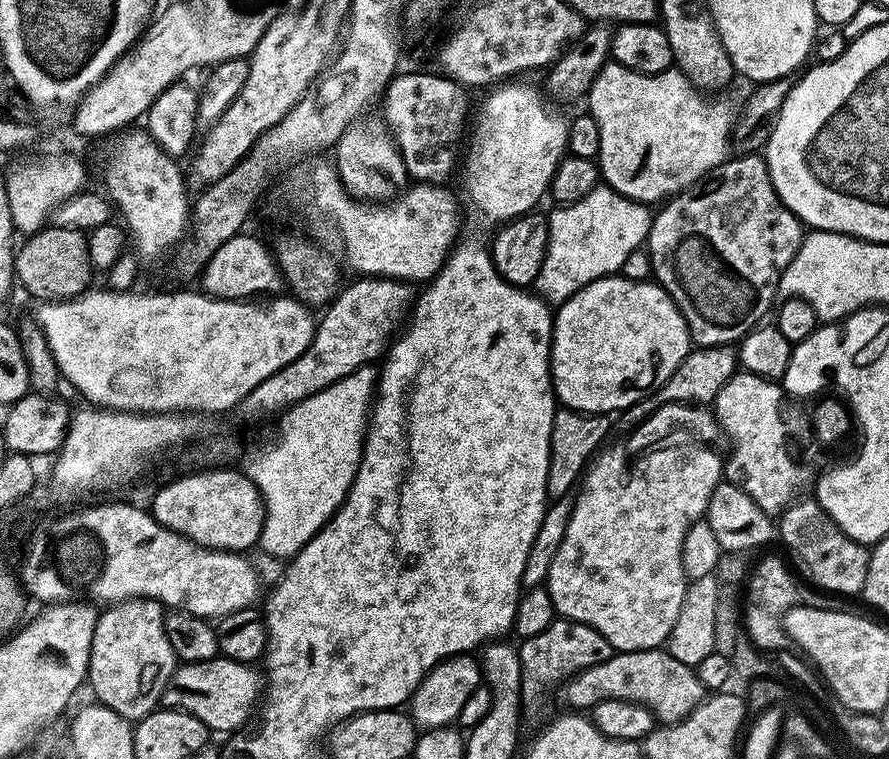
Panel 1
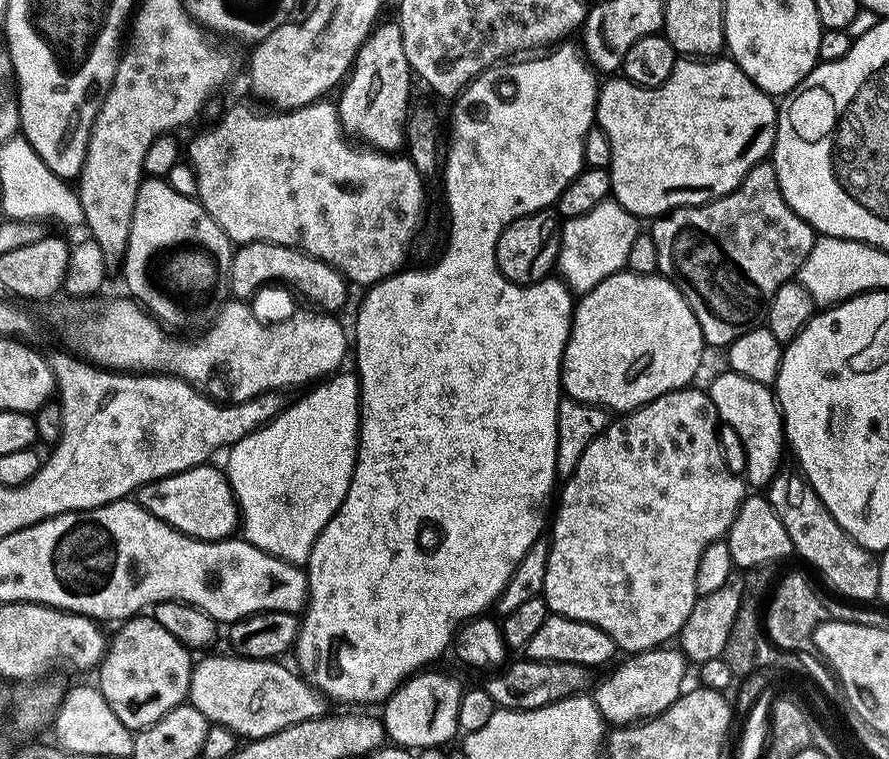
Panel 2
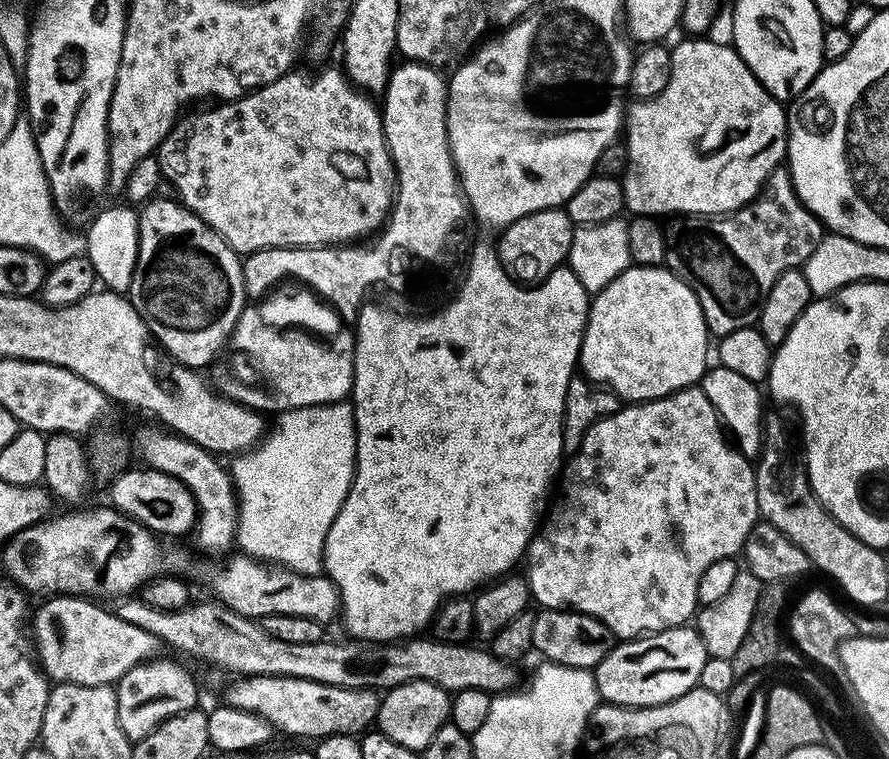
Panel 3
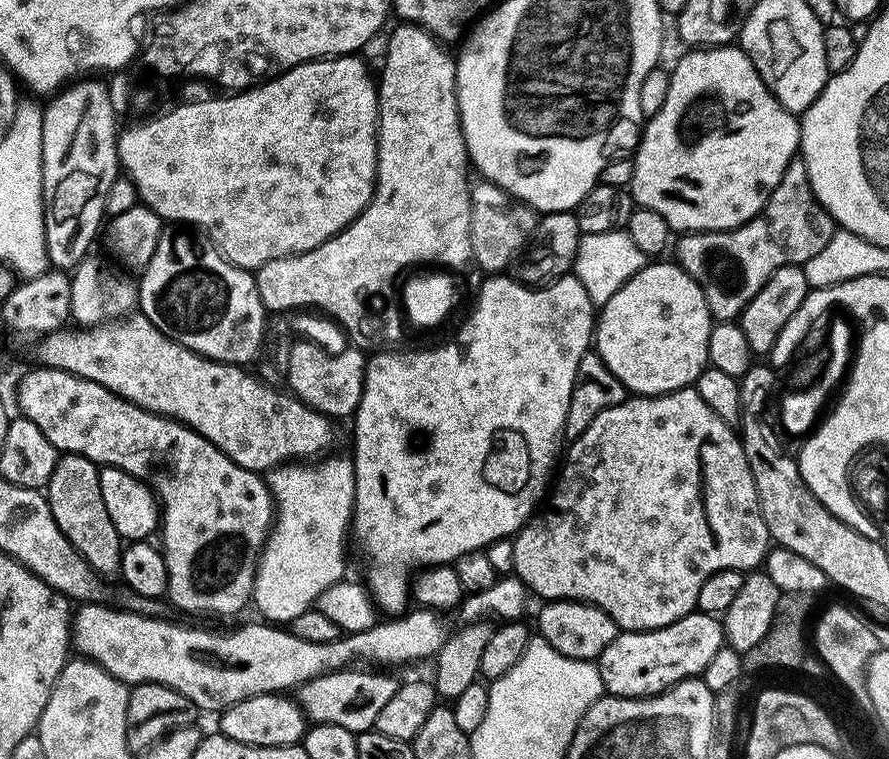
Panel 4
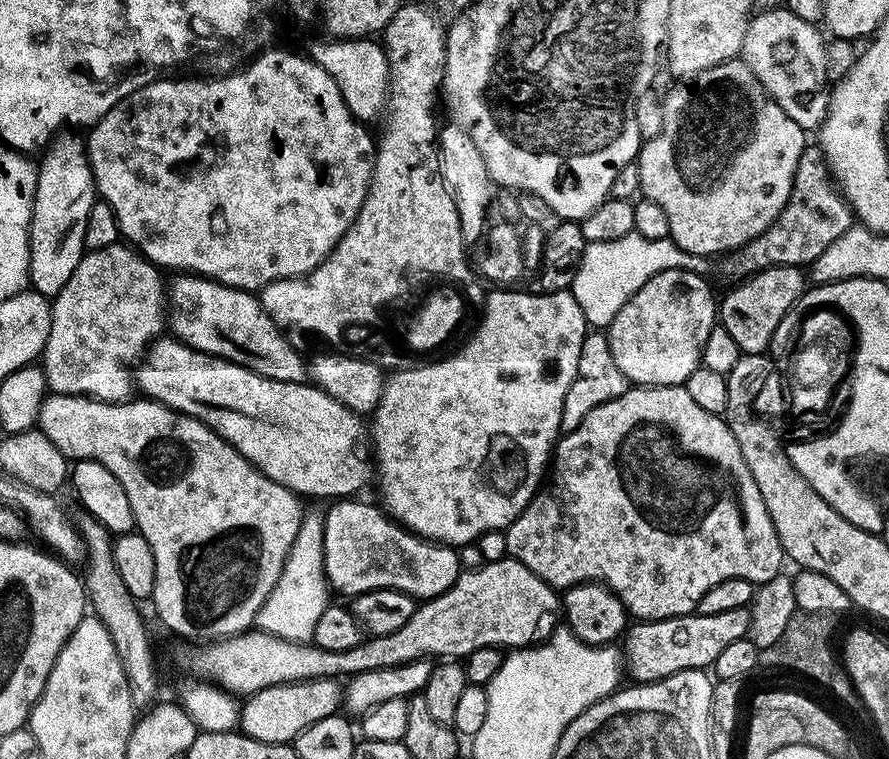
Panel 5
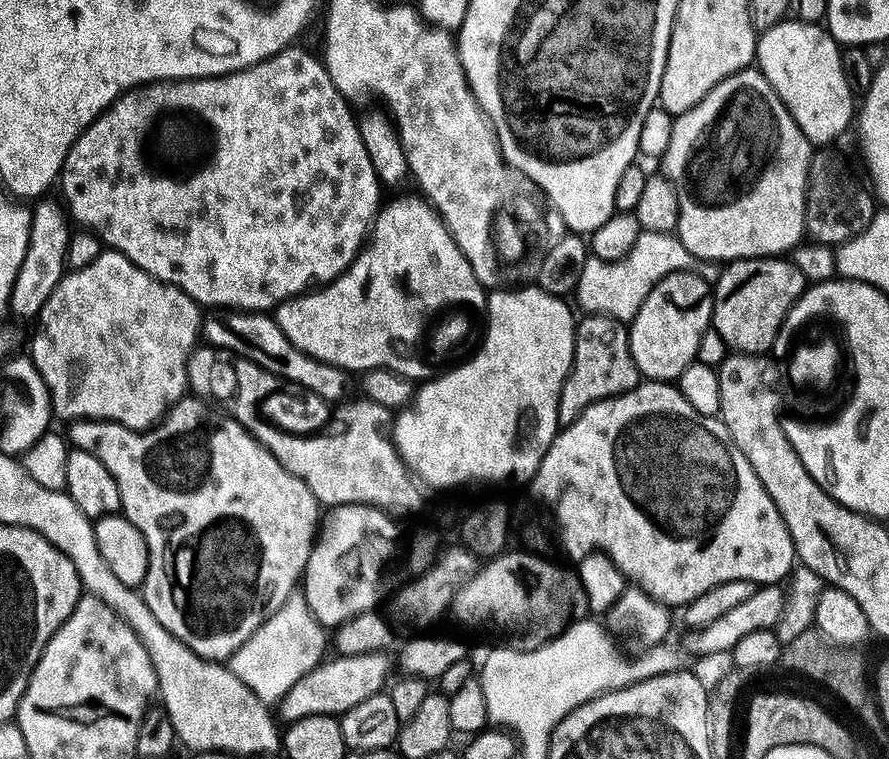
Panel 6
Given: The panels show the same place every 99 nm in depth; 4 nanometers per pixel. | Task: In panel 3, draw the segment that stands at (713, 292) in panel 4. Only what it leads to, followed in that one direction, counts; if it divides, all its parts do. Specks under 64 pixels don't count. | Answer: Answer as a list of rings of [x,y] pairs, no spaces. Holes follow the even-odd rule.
[[[781,166],[774,170],[768,179],[760,197],[753,204],[747,204],[742,210],[728,216],[715,218],[676,218],[667,225],[668,259],[666,267],[682,282],[694,290],[698,302],[708,319],[708,330],[713,337],[723,338],[734,334],[734,330],[746,330],[757,327],[760,323],[760,309],[768,299],[771,288],[764,288],[756,272],[742,260],[742,256],[730,244],[817,244],[822,246],[826,229],[817,216],[802,202],[802,197],[794,186],[792,173]]]

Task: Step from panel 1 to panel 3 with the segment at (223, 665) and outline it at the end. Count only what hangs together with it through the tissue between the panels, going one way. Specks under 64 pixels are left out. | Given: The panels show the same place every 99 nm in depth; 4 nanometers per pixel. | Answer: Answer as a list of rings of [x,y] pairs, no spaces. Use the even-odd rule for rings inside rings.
[[[249,676],[235,683],[228,692],[227,707],[258,714],[277,733],[301,736],[313,742],[324,741],[329,736],[359,737],[377,723],[380,715],[381,697],[372,690],[339,688],[281,676]]]

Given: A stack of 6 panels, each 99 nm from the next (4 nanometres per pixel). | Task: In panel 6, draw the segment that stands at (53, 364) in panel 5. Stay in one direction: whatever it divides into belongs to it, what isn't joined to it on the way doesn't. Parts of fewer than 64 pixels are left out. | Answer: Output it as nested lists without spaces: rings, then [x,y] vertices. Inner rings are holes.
[[[111,250],[100,254],[85,268],[69,271],[58,290],[50,294],[50,302],[38,317],[41,328],[32,340],[30,355],[50,390],[52,410],[59,419],[109,420],[145,433],[155,428],[189,391],[188,360],[202,336],[202,309],[173,284],[163,284],[134,266],[130,258]]]

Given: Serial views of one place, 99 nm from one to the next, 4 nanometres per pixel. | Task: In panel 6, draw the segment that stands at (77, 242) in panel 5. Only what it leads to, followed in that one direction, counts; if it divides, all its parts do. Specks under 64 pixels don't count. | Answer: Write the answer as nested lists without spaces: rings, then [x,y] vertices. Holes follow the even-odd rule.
[[[48,198],[37,203],[32,212],[32,233],[26,262],[22,266],[22,270],[18,270],[18,282],[14,284],[12,291],[10,312],[13,317],[21,316],[24,320],[35,321],[43,312],[46,302],[50,302],[50,294],[54,294],[54,290],[58,290],[58,286],[65,278],[66,269],[69,267],[69,265],[67,266],[68,254],[70,254],[74,232],[73,229],[68,229],[69,213],[59,203],[57,204],[52,201],[52,198]]]

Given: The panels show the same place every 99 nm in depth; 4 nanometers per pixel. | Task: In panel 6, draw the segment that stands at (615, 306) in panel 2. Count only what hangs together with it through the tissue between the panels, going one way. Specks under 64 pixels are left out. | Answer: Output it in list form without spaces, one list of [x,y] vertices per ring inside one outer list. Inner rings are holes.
[[[675,272],[666,277],[646,298],[642,310],[633,318],[629,348],[641,377],[648,382],[676,382],[692,364],[697,363],[698,346],[712,328],[714,288],[703,276]]]

